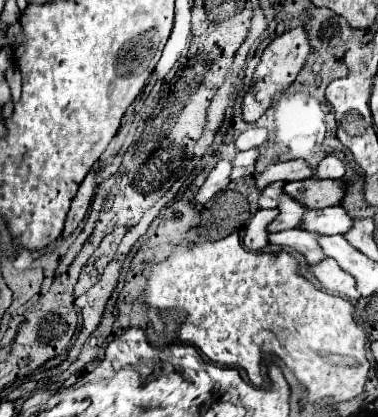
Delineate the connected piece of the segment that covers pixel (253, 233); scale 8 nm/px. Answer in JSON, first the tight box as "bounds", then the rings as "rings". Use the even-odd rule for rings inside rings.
{"bounds":[243,209,277,251],"rings":[[[259,209],[255,213],[255,217],[251,219],[251,223],[247,225],[247,233],[243,237],[243,243],[255,251],[261,251],[263,247],[267,247],[267,243],[269,243],[267,227],[275,217],[277,217],[277,209]]]}

